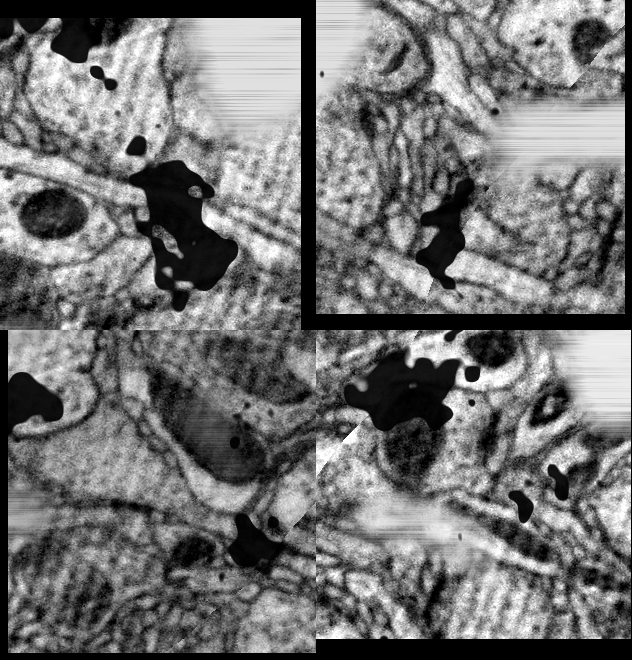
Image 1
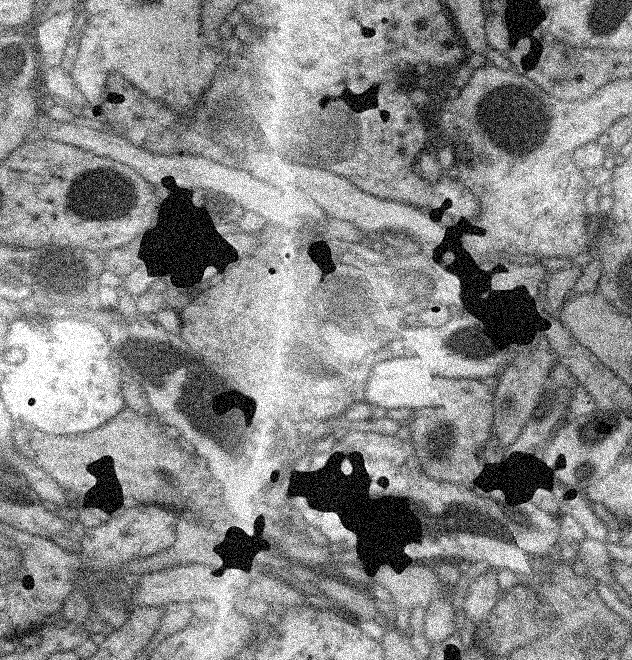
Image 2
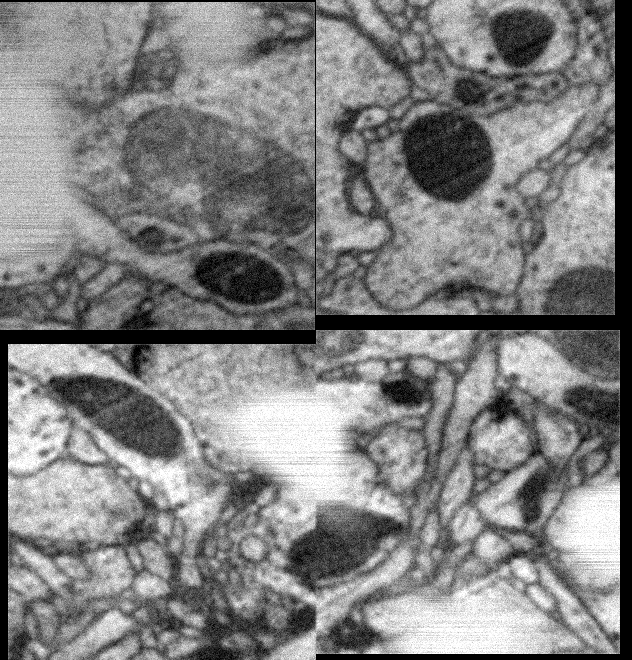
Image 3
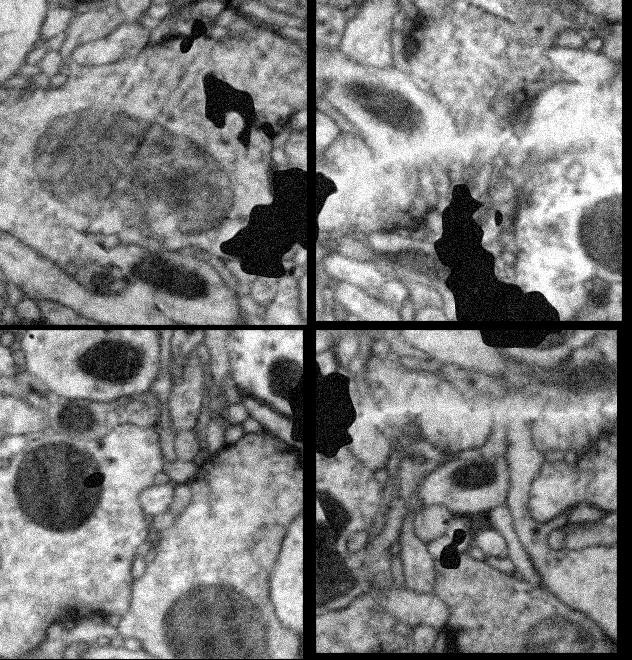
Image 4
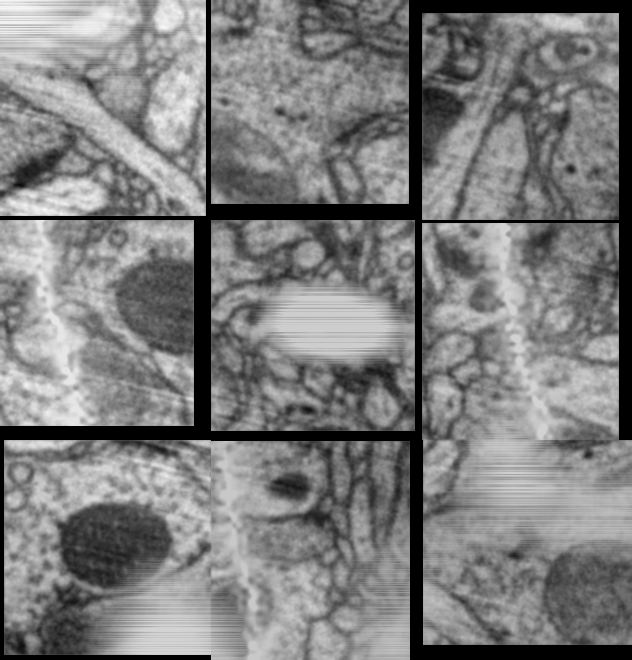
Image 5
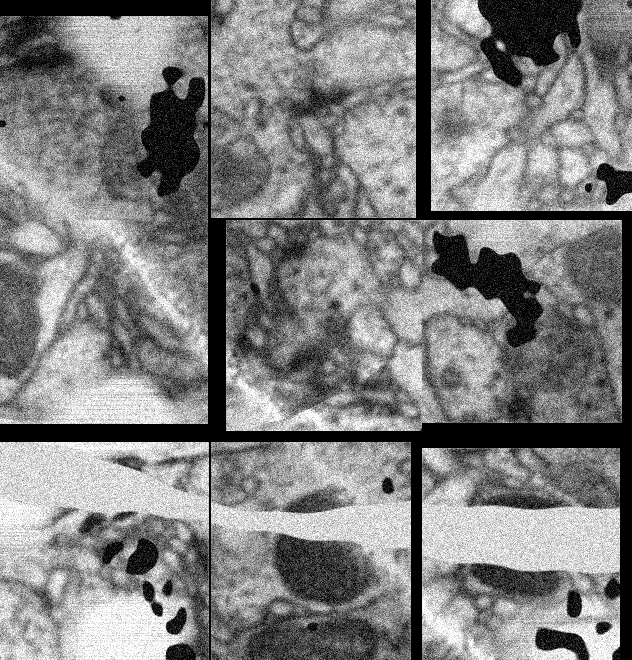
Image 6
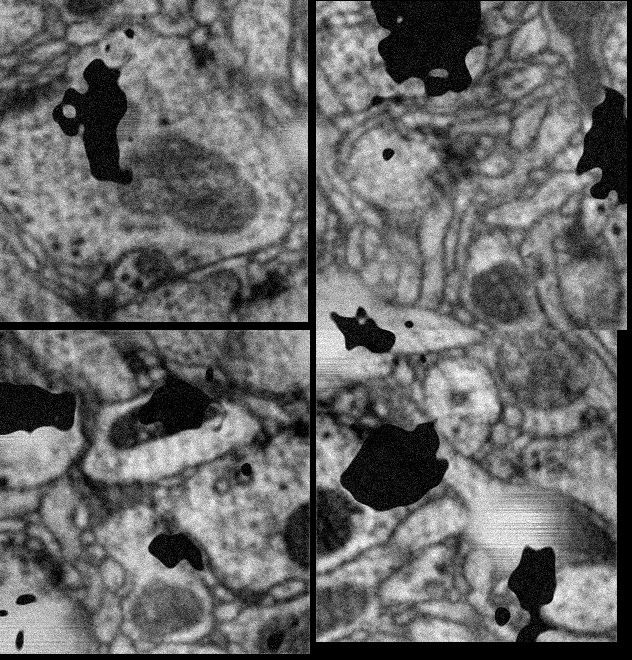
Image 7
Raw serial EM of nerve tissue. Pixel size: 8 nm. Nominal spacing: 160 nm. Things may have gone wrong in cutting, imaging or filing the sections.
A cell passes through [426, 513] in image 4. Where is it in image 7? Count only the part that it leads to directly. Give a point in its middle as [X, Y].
[430, 577]

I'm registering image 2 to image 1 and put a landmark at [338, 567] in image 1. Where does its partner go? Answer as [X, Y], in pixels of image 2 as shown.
[371, 587]

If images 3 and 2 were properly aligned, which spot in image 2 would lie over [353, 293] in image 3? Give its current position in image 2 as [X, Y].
[413, 252]

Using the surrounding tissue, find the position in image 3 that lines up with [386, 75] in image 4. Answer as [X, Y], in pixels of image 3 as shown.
[121, 381]

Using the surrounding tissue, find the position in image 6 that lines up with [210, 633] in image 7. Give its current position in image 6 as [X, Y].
[204, 646]

